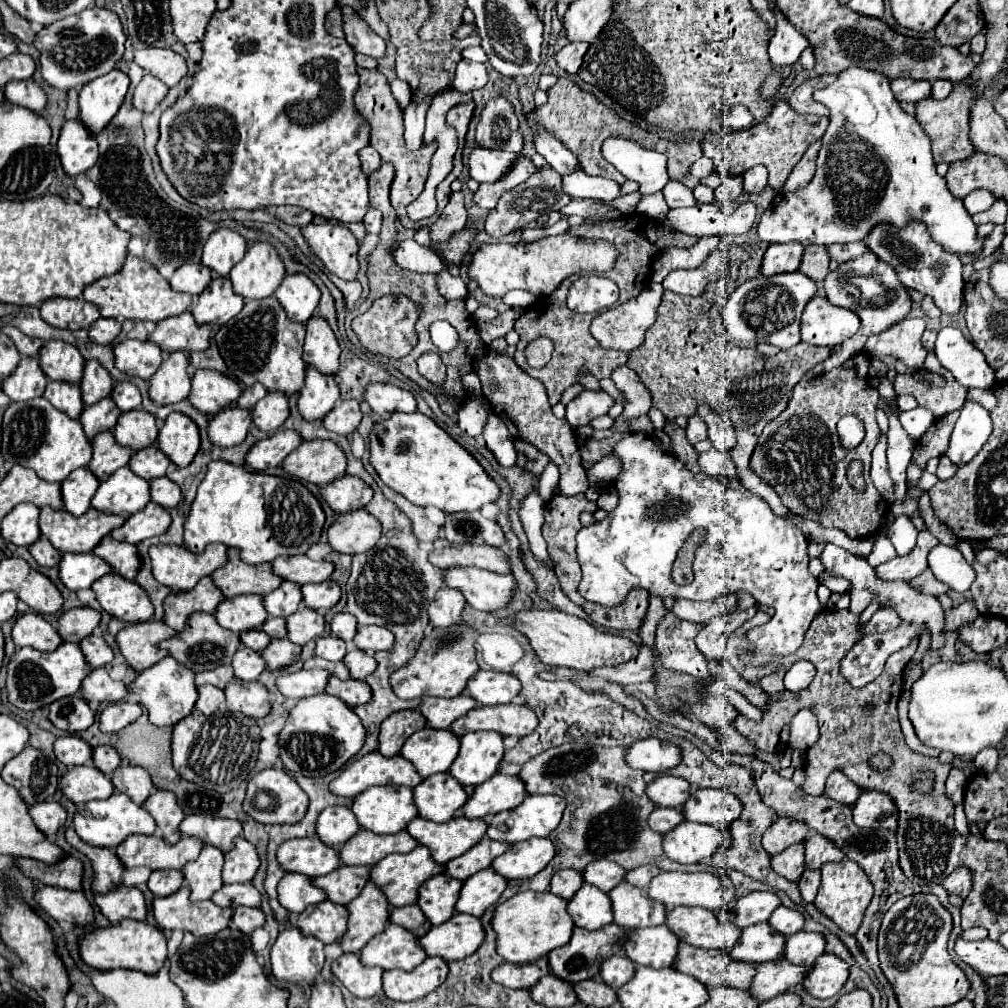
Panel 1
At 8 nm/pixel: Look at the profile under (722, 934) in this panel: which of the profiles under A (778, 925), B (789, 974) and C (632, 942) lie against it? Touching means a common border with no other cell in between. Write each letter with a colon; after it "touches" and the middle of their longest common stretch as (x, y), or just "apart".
A: apart
B: apart
C: touches (671, 932)

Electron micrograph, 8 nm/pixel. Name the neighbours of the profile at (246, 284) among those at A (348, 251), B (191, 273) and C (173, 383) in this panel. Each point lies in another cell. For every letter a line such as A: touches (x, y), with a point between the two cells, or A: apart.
A: apart
B: apart
C: apart

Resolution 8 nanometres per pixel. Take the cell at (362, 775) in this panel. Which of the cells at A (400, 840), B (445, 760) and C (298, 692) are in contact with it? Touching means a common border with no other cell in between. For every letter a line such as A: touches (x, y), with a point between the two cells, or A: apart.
A: apart
B: touches (412, 764)
C: apart

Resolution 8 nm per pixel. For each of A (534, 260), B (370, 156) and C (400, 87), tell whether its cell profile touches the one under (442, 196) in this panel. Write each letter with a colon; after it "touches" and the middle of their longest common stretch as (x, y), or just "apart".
A: apart
B: touches (376, 151)
C: touches (394, 97)

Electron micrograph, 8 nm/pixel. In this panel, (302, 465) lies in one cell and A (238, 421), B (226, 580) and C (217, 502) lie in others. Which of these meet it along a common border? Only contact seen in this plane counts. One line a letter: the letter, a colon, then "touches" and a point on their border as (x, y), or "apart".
A: apart
B: apart
C: touches (296, 479)

